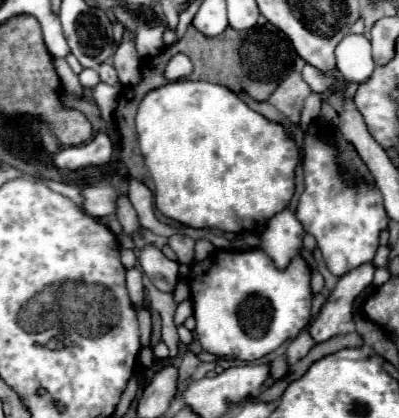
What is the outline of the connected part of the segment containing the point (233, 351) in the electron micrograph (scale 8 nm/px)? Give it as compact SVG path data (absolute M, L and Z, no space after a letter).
M259 249L251 251L213 251L205 261L199 261L191 267L189 273L193 317L197 321L197 339L207 353L229 355L241 361L255 361L271 351L275 351L287 339L299 335L299 331L309 325L311 319L311 269L301 255L295 255L285 269L277 269L269 255Z

